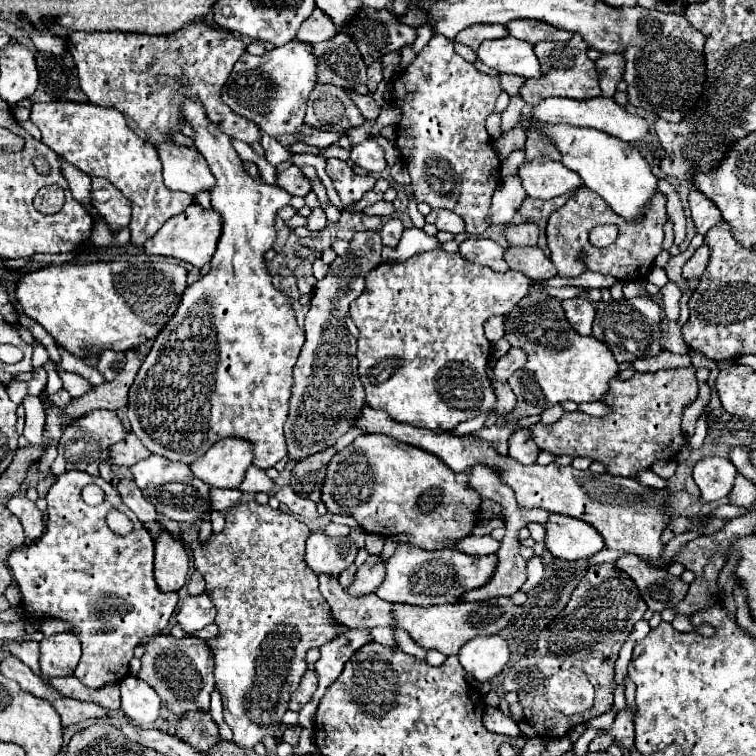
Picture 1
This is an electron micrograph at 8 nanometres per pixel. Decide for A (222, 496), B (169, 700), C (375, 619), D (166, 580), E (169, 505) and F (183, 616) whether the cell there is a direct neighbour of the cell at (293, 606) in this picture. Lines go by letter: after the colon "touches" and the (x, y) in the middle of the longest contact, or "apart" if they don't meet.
A: touches (232, 507)
B: touches (213, 662)
C: touches (324, 599)
D: touches (177, 539)
E: touches (190, 525)
F: touches (212, 604)

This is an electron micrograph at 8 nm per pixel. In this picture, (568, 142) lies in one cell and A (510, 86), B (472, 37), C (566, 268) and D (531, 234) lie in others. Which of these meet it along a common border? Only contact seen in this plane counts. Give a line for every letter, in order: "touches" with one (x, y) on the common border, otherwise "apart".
A: apart
B: apart
C: touches (614, 211)
D: apart

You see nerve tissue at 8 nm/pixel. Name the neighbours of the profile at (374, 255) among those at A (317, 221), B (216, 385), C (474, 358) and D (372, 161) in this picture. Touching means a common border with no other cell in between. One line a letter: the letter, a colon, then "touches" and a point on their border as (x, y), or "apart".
A: apart
B: touches (290, 392)
C: touches (358, 373)
D: apart

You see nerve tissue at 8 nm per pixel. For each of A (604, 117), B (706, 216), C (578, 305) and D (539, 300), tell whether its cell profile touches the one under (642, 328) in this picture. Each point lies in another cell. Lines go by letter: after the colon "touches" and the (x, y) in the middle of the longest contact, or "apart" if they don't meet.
A: apart
B: apart
C: touches (593, 320)
D: touches (607, 347)

